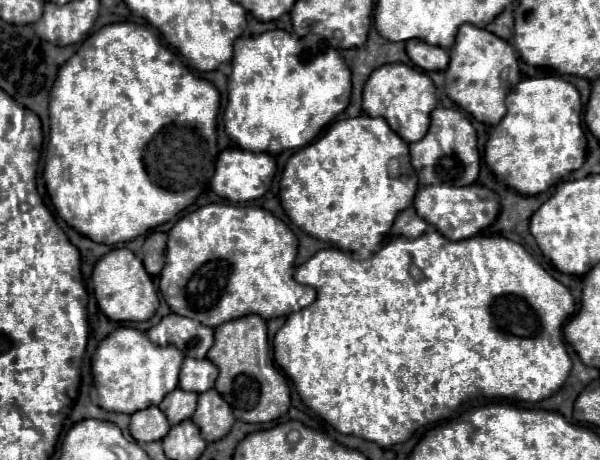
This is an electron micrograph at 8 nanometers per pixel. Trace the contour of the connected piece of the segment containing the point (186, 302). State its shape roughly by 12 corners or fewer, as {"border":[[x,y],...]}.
{"border":[[206,205],[170,229],[158,287],[218,327],[316,301],[298,239],[262,207]]}

